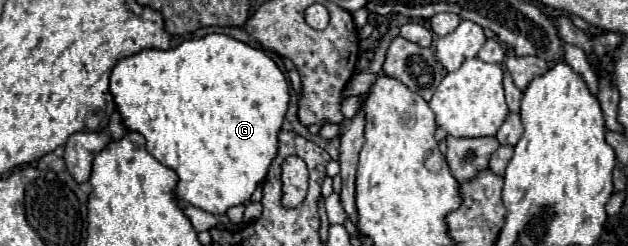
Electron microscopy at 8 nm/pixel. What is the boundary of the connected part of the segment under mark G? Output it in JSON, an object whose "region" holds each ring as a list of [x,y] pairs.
{"region":[[[212,33],[212,35],[206,35],[202,39],[186,39],[182,41],[178,47],[174,49],[168,49],[168,51],[158,51],[158,49],[146,49],[146,51],[140,51],[132,57],[126,57],[122,59],[114,71],[112,71],[112,77],[110,77],[110,91],[114,95],[114,101],[118,105],[118,111],[124,119],[124,125],[128,131],[138,131],[146,137],[146,147],[150,151],[150,155],[160,161],[162,165],[174,169],[180,177],[180,183],[176,187],[176,197],[184,203],[190,203],[198,209],[204,209],[212,215],[224,215],[228,207],[232,205],[242,205],[244,201],[250,199],[250,195],[254,193],[254,189],[266,179],[268,175],[268,167],[272,163],[272,159],[276,157],[278,153],[278,131],[282,127],[282,121],[286,117],[286,111],[288,111],[288,103],[290,103],[290,93],[288,93],[288,81],[284,77],[284,73],[278,69],[278,65],[264,53],[264,51],[258,51],[238,39],[232,39],[228,35],[218,35],[218,33]]]}

